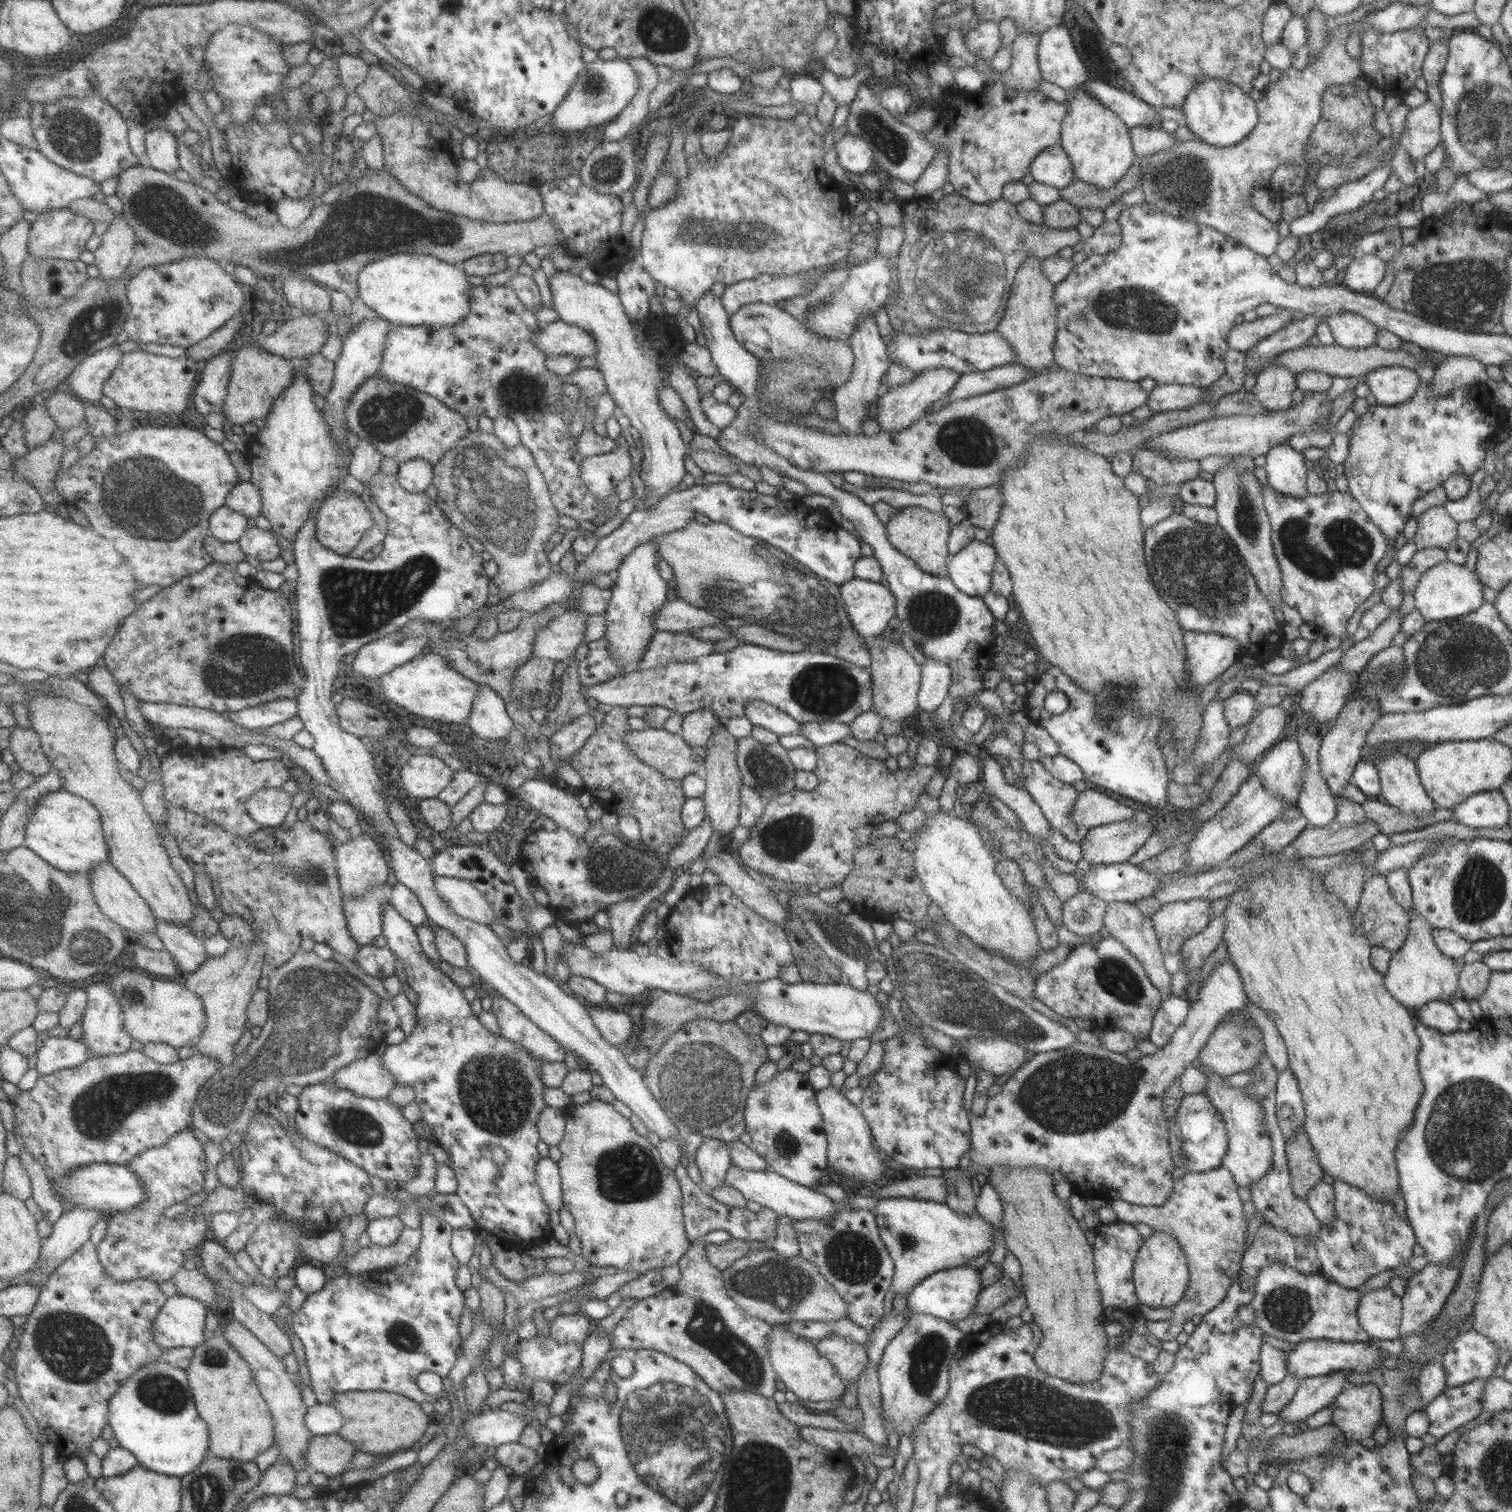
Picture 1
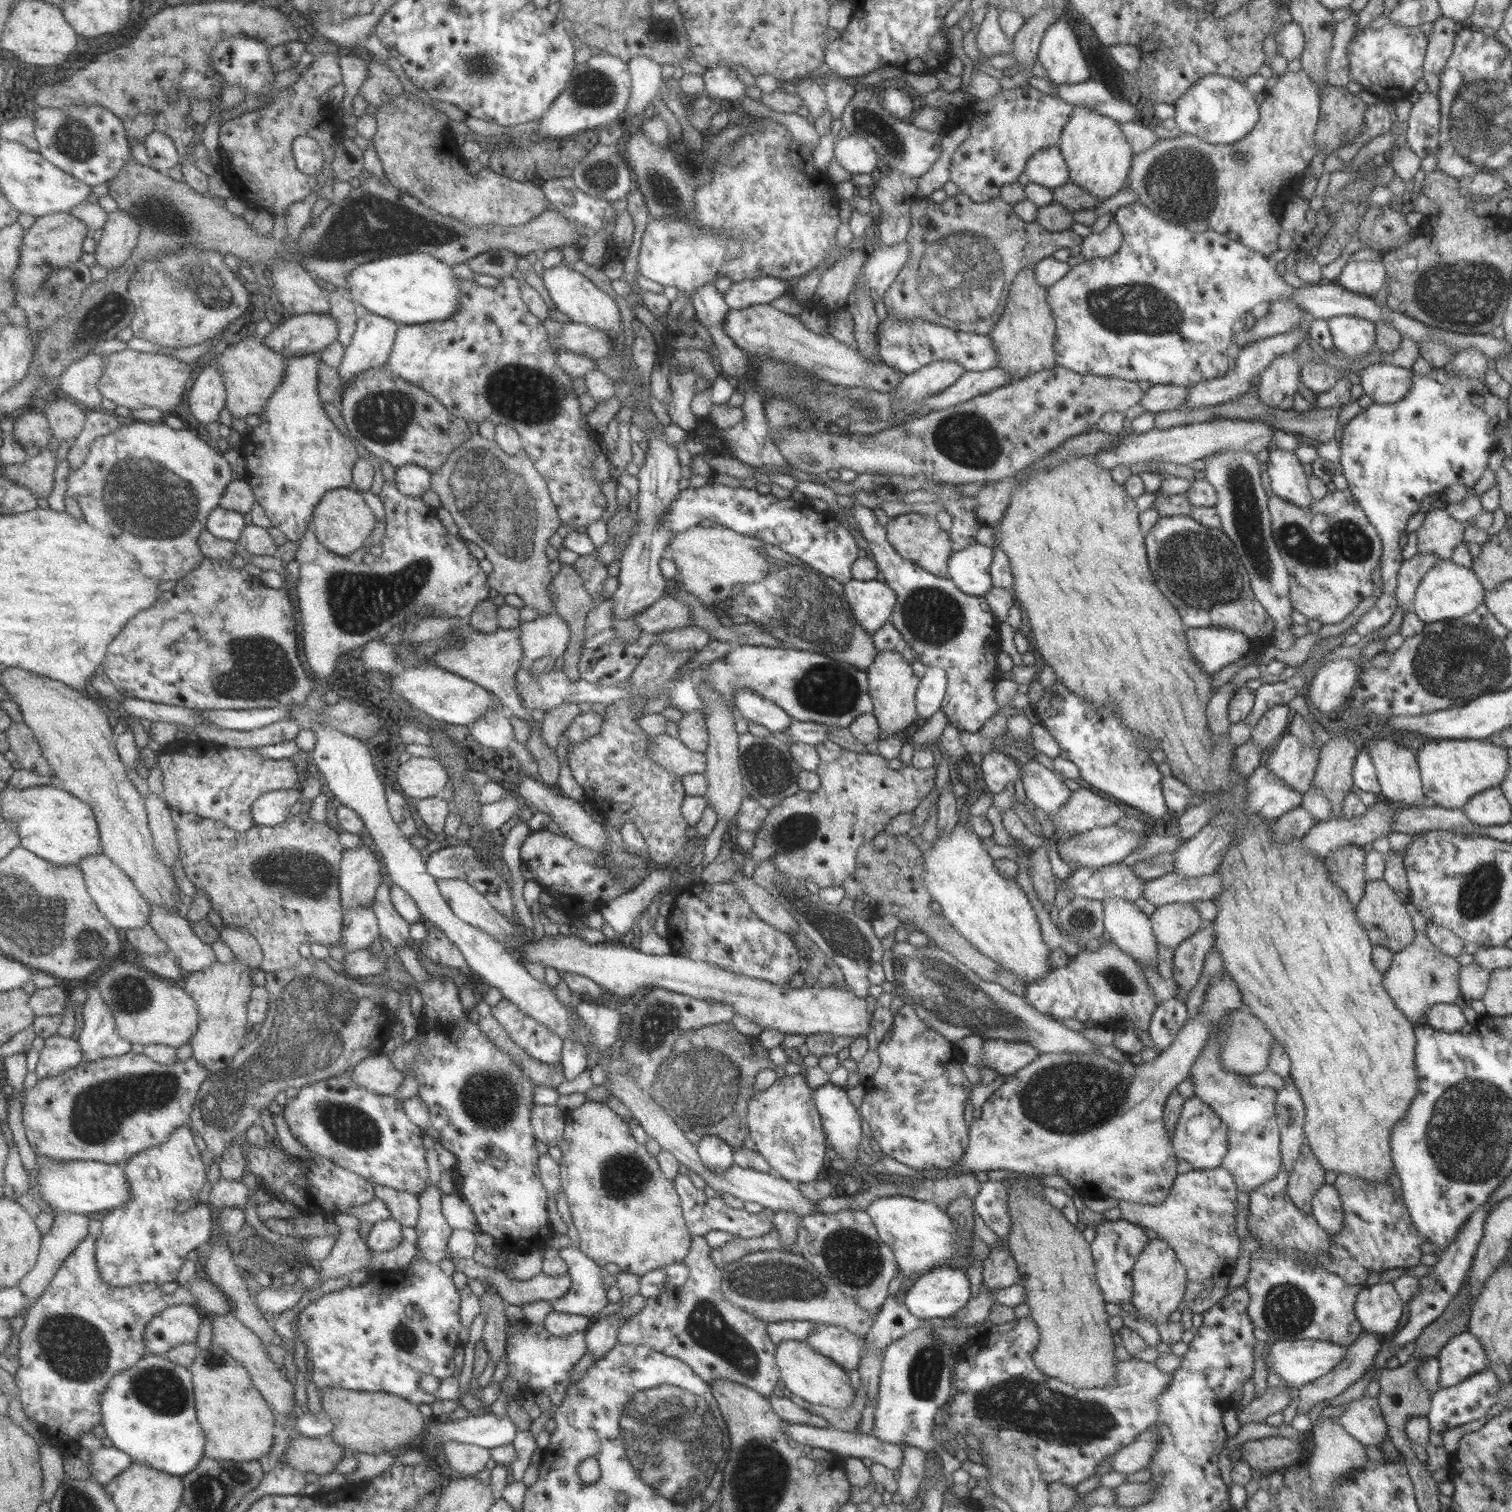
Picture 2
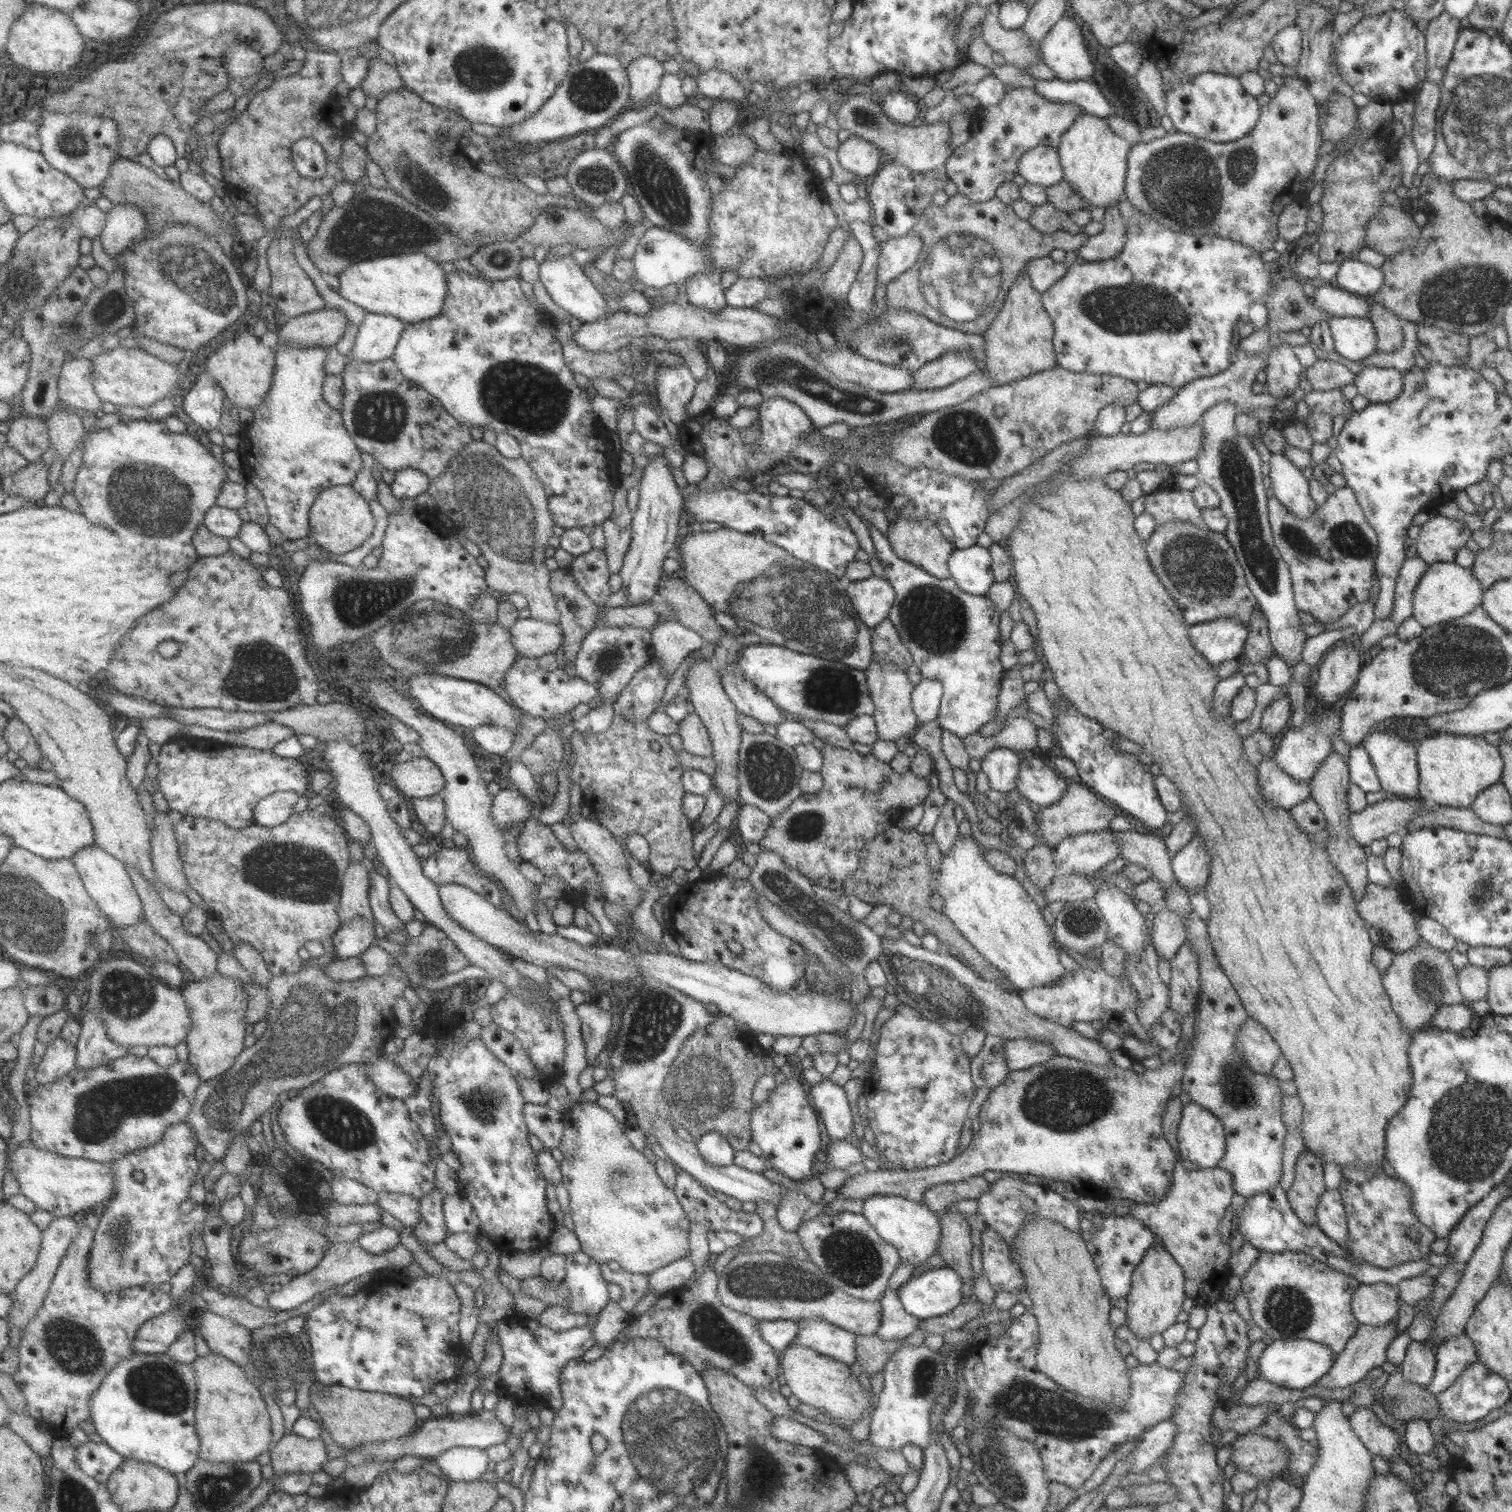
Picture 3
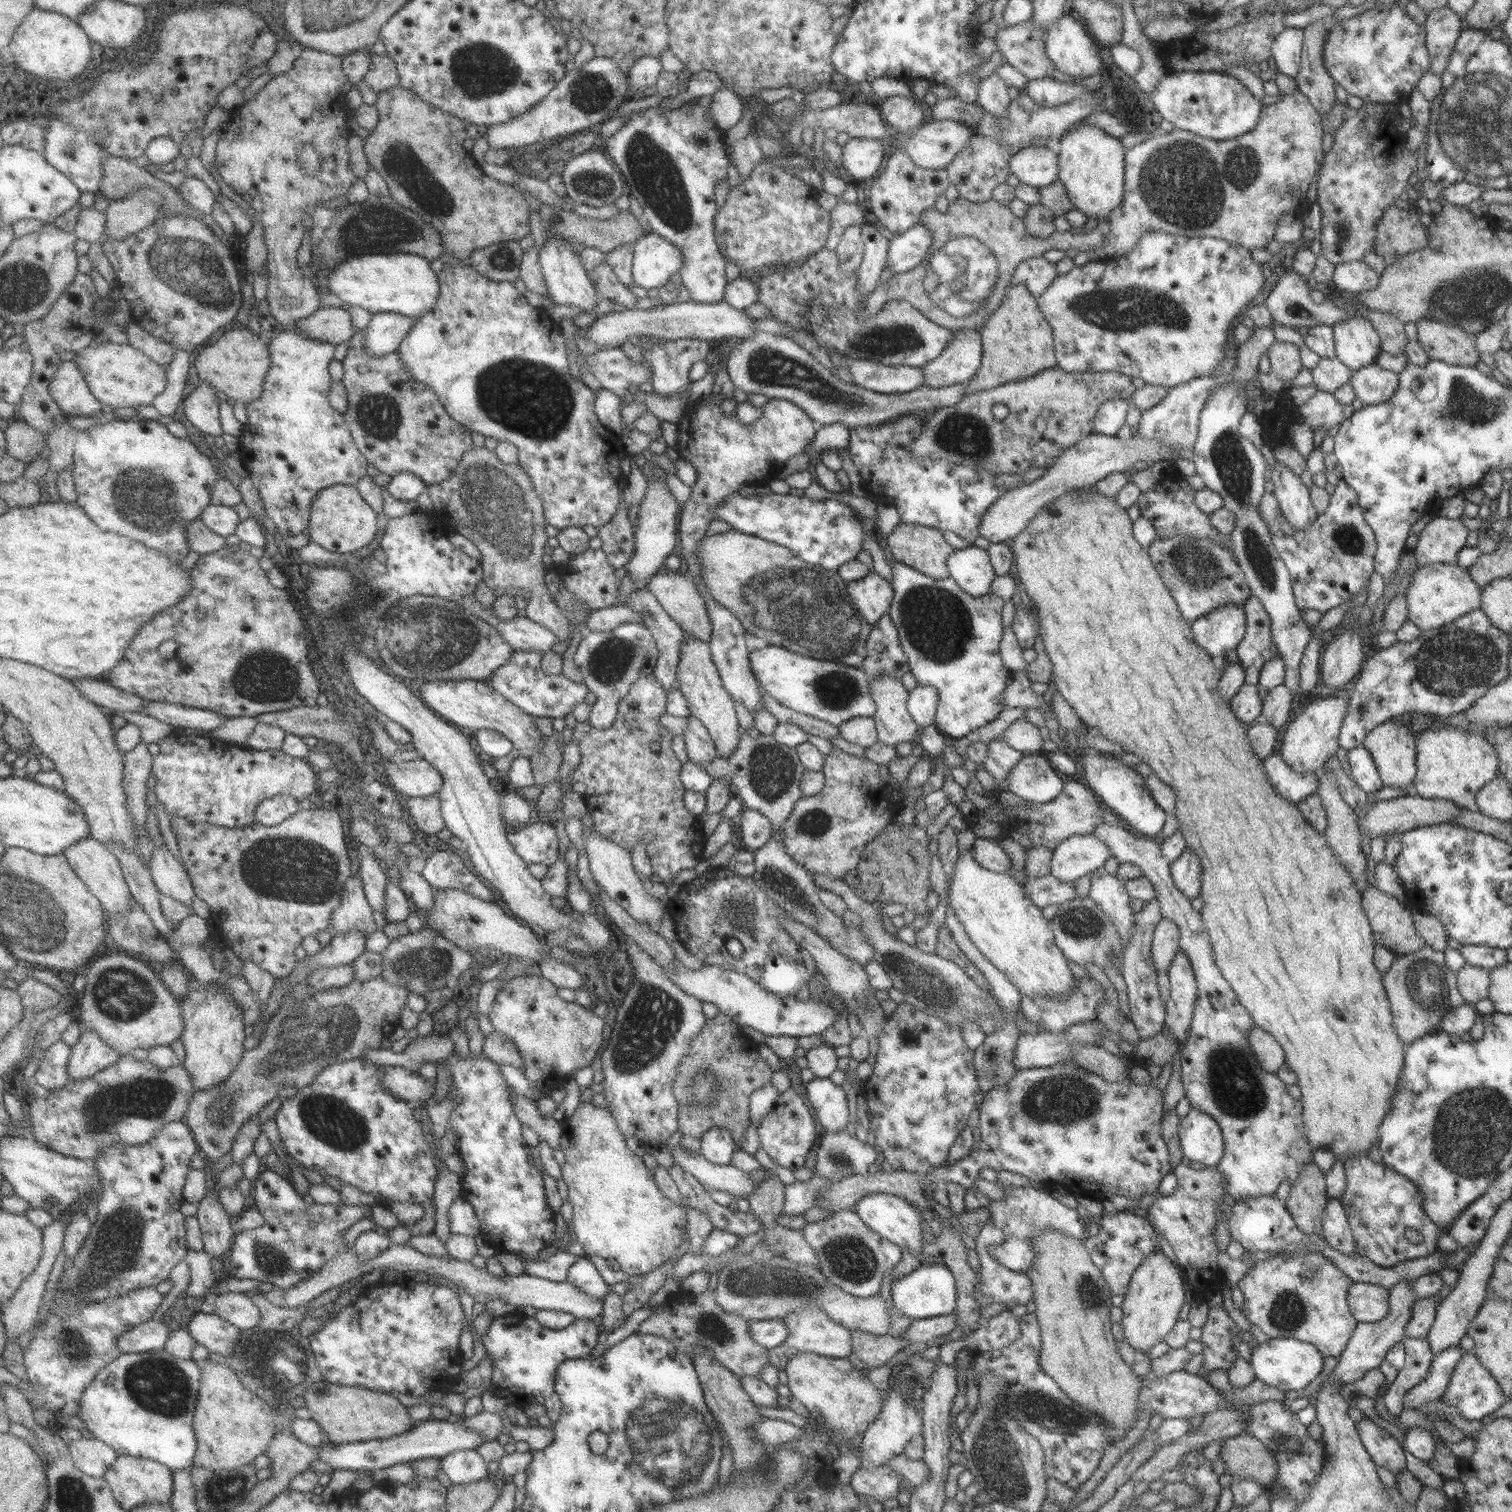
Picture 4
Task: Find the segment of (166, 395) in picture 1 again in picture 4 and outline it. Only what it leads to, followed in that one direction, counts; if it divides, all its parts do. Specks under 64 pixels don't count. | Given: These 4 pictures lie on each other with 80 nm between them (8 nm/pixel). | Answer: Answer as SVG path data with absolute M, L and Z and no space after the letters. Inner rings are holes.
M106 343L89 346L75 355L75 363L86 376L92 393L114 410L123 407L151 405L167 386L167 366L161 366L149 355L128 344Z

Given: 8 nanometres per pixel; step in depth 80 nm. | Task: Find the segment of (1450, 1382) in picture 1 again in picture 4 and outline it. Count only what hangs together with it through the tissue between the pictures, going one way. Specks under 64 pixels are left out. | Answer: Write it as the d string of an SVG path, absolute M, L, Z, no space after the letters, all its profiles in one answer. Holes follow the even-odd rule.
M1458 1345L1434 1355L1427 1376L1420 1380L1419 1384L1405 1391L1400 1398L1402 1414L1407 1410L1418 1408L1424 1402L1440 1399L1448 1386L1453 1368L1457 1366L1458 1358L1463 1353L1465 1351Z

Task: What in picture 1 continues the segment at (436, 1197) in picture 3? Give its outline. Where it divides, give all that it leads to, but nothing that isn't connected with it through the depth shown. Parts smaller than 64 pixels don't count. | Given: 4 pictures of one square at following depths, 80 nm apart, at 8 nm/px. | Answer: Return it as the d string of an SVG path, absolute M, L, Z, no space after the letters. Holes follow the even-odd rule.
M423 1209L421 1229L423 1241L409 1263L395 1269L377 1269L359 1274L329 1270L325 1288L307 1296L302 1307L291 1317L292 1328L305 1348L310 1387L316 1394L317 1402L329 1403L336 1394L349 1391L386 1391L402 1394L420 1403L432 1403L439 1399L438 1395L421 1391L417 1378L423 1372L435 1372L443 1379L452 1374L458 1361L457 1350L464 1342L459 1334L459 1324L467 1296L457 1285L456 1278L462 1265L452 1248L453 1226L438 1219L429 1209Z

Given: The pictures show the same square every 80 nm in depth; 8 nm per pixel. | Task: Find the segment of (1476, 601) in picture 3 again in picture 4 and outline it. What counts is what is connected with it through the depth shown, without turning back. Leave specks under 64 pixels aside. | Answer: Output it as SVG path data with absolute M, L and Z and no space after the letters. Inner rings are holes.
M1433 564L1418 566L1412 570L1404 592L1407 605L1407 620L1420 631L1439 628L1452 620L1480 608L1480 588L1459 566Z

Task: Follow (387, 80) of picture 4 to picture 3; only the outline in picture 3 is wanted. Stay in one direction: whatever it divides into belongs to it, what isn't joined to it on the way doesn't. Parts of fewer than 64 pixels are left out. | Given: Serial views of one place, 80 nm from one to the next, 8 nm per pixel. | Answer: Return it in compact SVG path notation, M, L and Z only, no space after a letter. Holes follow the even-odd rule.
M378 57L370 59L370 71L361 87L367 96L371 95L381 100L388 92L402 87L404 81L396 64L389 64Z

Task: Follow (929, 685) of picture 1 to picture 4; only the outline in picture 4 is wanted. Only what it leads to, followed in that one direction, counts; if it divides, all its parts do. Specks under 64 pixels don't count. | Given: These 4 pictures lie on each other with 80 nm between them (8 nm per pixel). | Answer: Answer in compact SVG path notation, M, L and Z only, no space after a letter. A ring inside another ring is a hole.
M917 684L908 692L906 709L919 729L934 724L937 691L932 686Z

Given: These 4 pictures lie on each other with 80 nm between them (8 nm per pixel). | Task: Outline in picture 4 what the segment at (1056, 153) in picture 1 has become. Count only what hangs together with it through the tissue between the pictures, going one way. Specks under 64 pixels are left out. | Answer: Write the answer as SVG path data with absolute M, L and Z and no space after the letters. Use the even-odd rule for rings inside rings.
M1027 146L1018 150L1008 158L1010 174L1017 177L1019 183L1025 183L1033 188L1044 187L1057 180L1058 158L1056 154L1044 146Z

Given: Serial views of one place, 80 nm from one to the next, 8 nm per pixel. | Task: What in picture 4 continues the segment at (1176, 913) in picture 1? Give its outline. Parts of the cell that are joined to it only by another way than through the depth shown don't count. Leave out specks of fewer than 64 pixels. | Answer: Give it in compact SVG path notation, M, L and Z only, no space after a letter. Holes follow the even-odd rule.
M1162 918L1154 928L1150 942L1150 959L1157 973L1166 972L1178 951L1180 934L1170 920Z

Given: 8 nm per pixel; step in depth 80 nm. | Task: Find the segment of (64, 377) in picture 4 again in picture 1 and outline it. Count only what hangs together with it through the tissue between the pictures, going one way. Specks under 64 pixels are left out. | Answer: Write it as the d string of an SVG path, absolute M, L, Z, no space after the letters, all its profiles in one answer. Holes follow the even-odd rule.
M113 346L89 356L77 365L66 380L66 387L87 403L99 403L104 384L123 362L123 352Z

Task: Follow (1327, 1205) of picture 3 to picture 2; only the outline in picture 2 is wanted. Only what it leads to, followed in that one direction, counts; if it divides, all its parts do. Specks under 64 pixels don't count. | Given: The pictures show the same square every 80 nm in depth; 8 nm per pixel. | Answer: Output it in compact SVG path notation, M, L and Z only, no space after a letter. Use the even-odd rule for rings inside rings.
M1323 1183L1311 1199L1312 1217L1327 1235L1339 1233L1343 1224L1341 1201L1333 1185Z

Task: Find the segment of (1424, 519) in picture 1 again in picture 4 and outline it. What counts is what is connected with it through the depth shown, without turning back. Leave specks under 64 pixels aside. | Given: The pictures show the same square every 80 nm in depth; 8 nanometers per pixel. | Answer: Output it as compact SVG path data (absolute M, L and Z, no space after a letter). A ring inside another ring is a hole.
M1435 517L1427 521L1422 531L1417 534L1416 545L1411 549L1417 566L1441 563L1457 566L1457 554L1465 546L1465 538L1469 531L1459 519Z

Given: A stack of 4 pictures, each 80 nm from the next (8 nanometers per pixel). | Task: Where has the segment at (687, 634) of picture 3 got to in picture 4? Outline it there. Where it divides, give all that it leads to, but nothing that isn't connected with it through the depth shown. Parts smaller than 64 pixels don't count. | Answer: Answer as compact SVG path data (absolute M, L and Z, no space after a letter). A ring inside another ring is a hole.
M633 589L624 602L633 612L640 614L643 626L650 630L658 650L658 659L652 671L658 684L667 693L671 684L676 682L678 646L686 633L662 609L657 599L646 589Z

